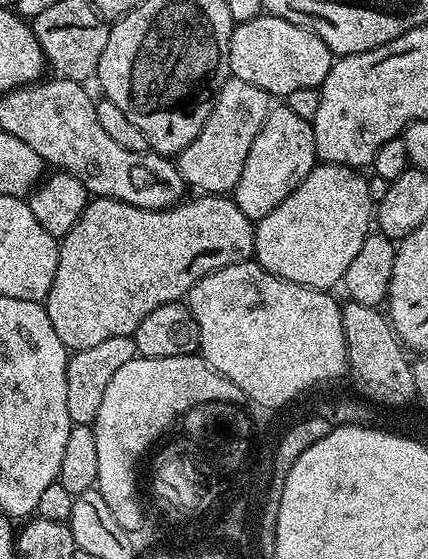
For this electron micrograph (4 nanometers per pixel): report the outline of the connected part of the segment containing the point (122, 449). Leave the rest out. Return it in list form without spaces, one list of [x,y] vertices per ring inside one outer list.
[[[136,355],[129,363],[125,363],[125,367],[121,367],[121,371],[117,371],[117,375],[113,375],[109,388],[105,390],[105,395],[101,398],[101,408],[97,410],[97,419],[93,426],[97,439],[97,488],[100,495],[105,499],[105,504],[113,511],[117,523],[121,523],[121,527],[125,527],[127,533],[135,535],[140,532],[139,505],[135,505],[135,485],[131,485],[131,469],[135,469],[135,457],[139,457],[139,449],[143,449],[143,441],[147,441],[147,437],[151,437],[151,433],[159,433],[159,425],[167,425],[167,421],[171,421],[171,417],[175,417],[175,413],[179,413],[179,409],[187,409],[187,405],[195,405],[195,401],[207,401],[207,399],[203,399],[203,387],[209,383],[209,377],[213,375],[214,370],[215,368],[199,355],[177,355],[165,359]]]

